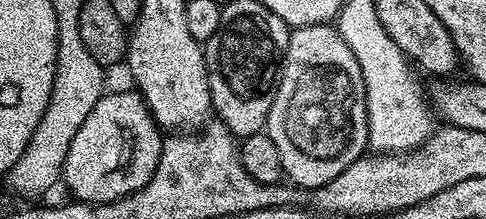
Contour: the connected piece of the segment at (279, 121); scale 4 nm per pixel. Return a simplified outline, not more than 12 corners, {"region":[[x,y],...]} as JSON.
{"region":[[332,23],[290,31],[267,131],[312,190],[366,155],[363,74]]}

